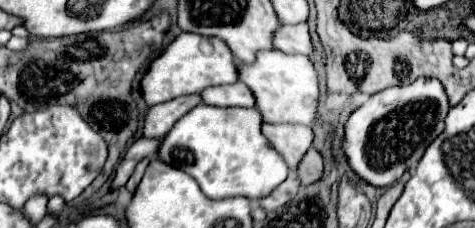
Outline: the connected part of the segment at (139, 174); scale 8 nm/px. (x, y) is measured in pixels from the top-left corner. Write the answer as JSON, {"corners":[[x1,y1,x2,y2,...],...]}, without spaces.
{"corners":[[145,158,145,160,141,160,139,164,137,164,137,168,135,168,135,172,133,172,133,176,129,178,129,182,125,184,125,188,133,194,135,192,135,188,137,188,137,184,141,182,141,178,143,178,143,174,145,174,145,168,147,168,147,164,149,164,149,160]]}

